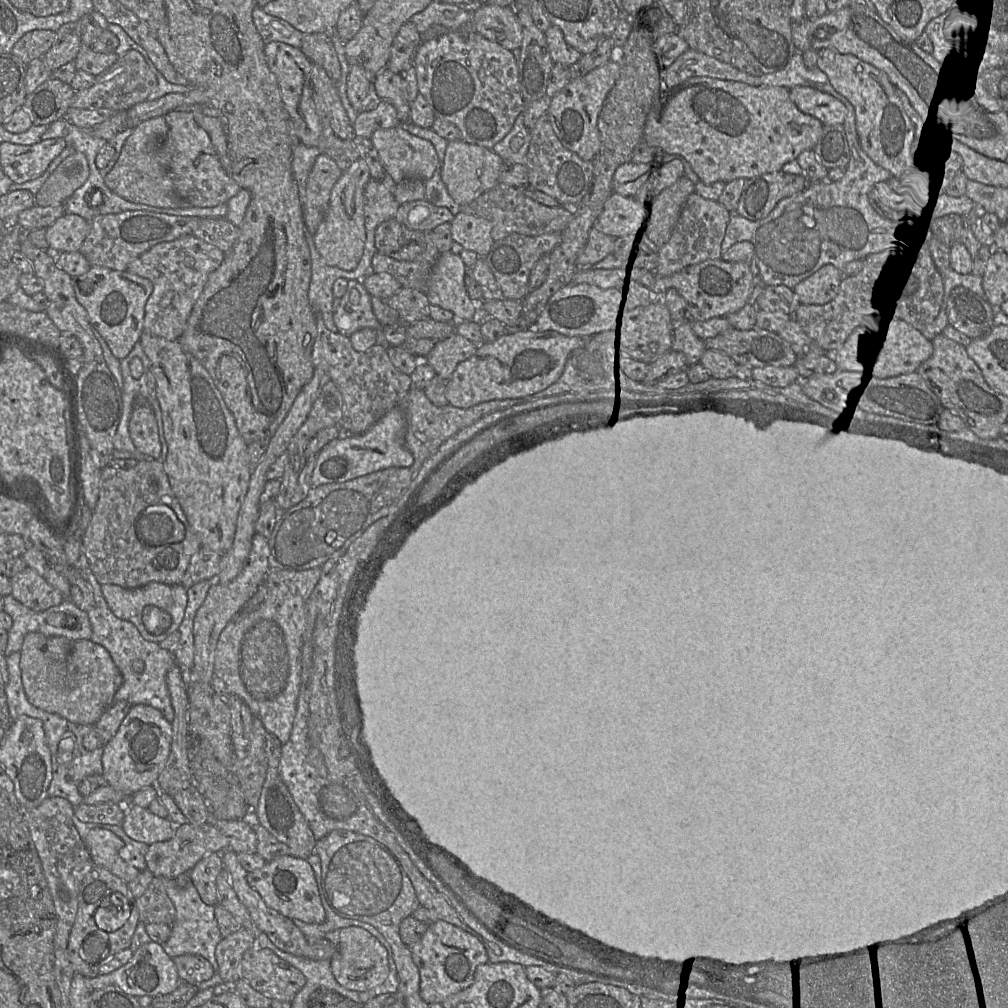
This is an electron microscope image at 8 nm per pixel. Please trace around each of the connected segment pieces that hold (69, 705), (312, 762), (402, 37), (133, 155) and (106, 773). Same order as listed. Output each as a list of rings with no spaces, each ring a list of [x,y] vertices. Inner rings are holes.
[[[39,632],[28,633],[20,650],[23,689],[33,706],[57,714],[72,723],[95,725],[107,706],[92,691],[87,675],[68,671],[67,657],[72,643],[65,637],[47,637]]]
[[[396,514],[376,520],[351,542],[343,554],[329,559],[321,566],[321,577],[308,599],[308,611],[311,616],[312,666],[306,686],[300,685],[290,738],[281,748],[280,776],[316,840],[332,831],[343,830],[368,836],[385,847],[401,864],[414,888],[420,906],[427,909],[430,922],[442,920],[475,936],[485,947],[491,963],[509,962],[523,967],[539,966],[555,975],[560,974],[560,967],[523,954],[502,943],[430,872],[385,816],[377,799],[367,788],[352,761],[350,748],[342,734],[333,688],[337,622],[351,579],[359,564],[369,555],[378,537]]]
[[[408,21],[403,24],[392,42],[387,68],[403,74],[414,66],[414,58],[421,43],[421,33],[414,23]]]
[[[164,116],[139,123],[126,139],[120,155],[104,178],[105,185],[115,194],[134,203],[161,208],[181,208],[188,205],[177,194],[169,170],[161,163],[161,142],[169,130]]]
[[[145,704],[133,705],[116,734],[103,746],[102,775],[108,785],[124,794],[135,794],[156,785],[170,754],[171,741],[172,723],[158,709]]]

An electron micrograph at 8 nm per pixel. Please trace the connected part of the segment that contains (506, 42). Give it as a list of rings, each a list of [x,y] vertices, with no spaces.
[[[483,5],[472,13],[471,27],[486,39],[508,50],[520,48],[522,28],[510,6]]]

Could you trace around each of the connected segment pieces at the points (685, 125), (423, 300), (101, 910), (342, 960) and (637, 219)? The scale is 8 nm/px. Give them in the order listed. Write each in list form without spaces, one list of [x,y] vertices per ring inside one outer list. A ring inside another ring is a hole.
[[[694,76],[669,91],[661,93],[661,114],[656,126],[645,129],[642,141],[661,148],[666,153],[678,153],[684,156],[700,180],[710,185],[717,181],[728,183],[738,178],[751,178],[761,174],[782,171],[783,166],[791,162],[804,151],[812,150],[818,143],[824,124],[814,116],[803,113],[791,100],[790,89],[783,86],[752,86],[740,81],[723,80],[706,76]]]
[[[401,288],[387,304],[399,314],[400,323],[411,324],[429,318],[429,301],[425,293],[413,288]]]
[[[120,892],[106,896],[97,907],[94,919],[101,930],[113,932],[122,927],[131,913],[131,905]]]
[[[358,926],[339,930],[337,949],[330,961],[336,981],[344,988],[357,992],[368,991],[381,985],[389,974],[386,949],[372,934]]]
[[[612,192],[604,203],[594,227],[617,238],[630,233],[646,233],[650,229],[652,205]]]

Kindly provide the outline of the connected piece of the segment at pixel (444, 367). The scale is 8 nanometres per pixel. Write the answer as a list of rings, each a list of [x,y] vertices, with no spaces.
[[[453,333],[432,348],[426,355],[426,362],[433,367],[437,375],[448,381],[457,365],[471,357],[478,346],[467,338]]]

